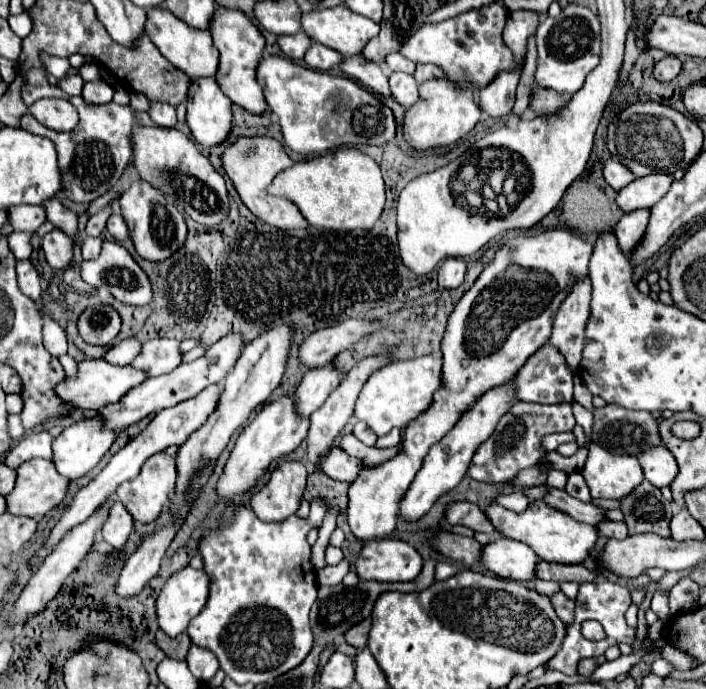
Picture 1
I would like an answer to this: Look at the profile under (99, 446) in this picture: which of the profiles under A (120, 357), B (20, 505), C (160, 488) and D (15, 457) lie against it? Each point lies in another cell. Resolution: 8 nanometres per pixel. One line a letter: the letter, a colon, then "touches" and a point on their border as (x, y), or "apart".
A: apart
B: touches (59, 471)
C: apart
D: touches (51, 449)

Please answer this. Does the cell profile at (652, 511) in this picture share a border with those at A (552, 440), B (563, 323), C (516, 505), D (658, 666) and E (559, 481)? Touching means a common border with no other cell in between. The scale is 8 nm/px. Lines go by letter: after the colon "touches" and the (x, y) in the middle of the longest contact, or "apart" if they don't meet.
A: apart
B: apart
C: apart
D: apart
E: apart

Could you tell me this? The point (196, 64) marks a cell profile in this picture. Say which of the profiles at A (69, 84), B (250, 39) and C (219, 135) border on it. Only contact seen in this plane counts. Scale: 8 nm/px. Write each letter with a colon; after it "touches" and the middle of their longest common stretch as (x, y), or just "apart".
A: apart
B: touches (218, 53)
C: touches (203, 77)

